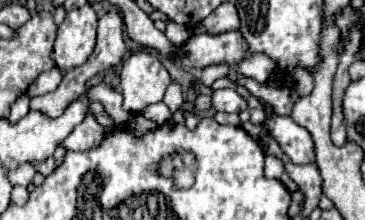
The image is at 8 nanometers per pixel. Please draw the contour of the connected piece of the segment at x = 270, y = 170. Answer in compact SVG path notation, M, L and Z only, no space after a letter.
M265 158L265 176L267 178L281 178L283 174L283 162L279 158Z

